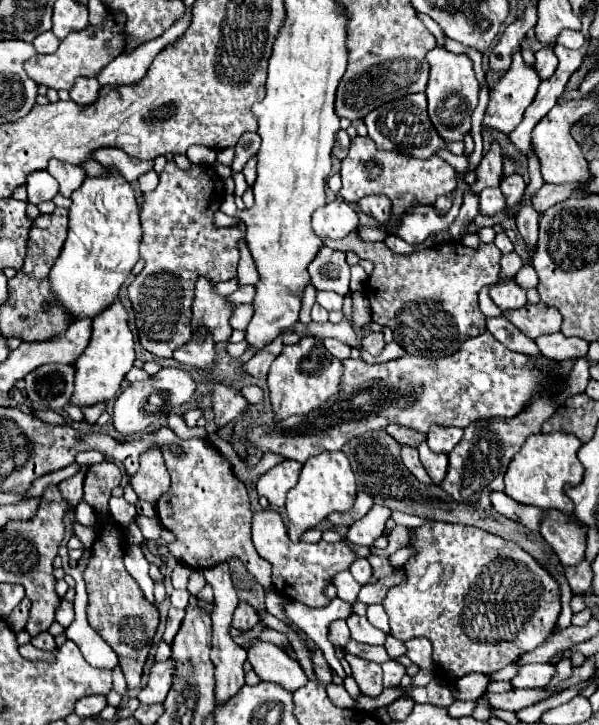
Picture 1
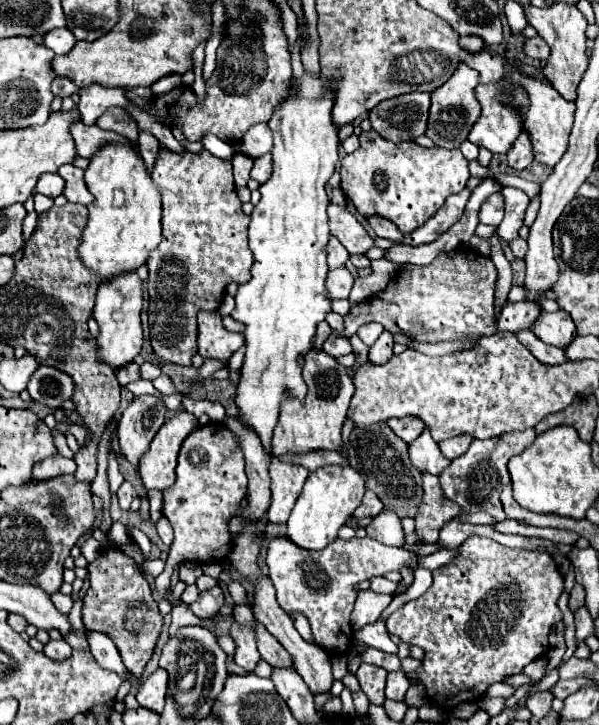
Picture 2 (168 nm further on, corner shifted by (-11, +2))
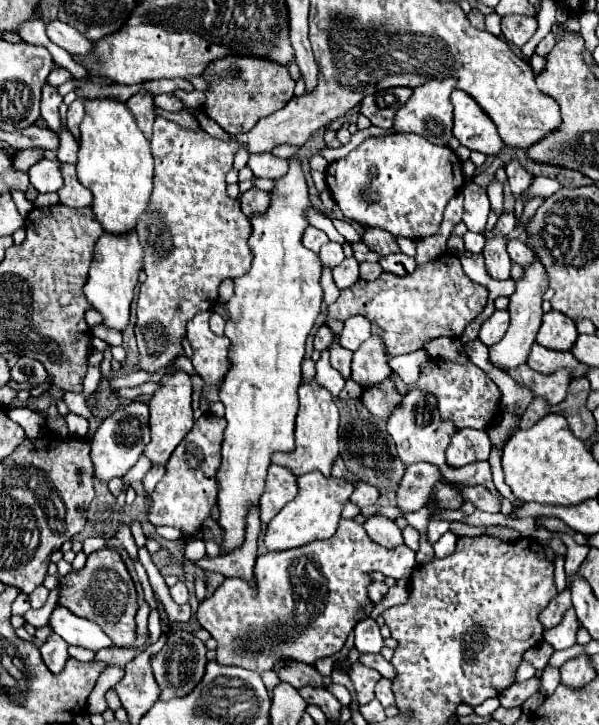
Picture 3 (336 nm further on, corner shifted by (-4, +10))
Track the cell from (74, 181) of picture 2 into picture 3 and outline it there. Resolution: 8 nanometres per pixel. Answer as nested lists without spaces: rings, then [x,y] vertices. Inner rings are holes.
[[[62,165],[64,173],[64,187],[58,191],[60,203],[66,207],[90,207],[92,205],[92,193],[78,181],[76,167],[74,165]]]

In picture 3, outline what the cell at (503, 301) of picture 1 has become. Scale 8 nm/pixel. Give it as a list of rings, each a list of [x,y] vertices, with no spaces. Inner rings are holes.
[[[494,311],[494,315],[488,321],[482,323],[478,339],[486,347],[490,347],[490,345],[498,343],[504,337],[506,329],[508,329],[508,311]]]

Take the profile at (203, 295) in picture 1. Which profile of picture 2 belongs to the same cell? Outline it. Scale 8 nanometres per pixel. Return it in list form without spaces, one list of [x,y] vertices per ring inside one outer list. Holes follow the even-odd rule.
[[[201,311],[199,319],[199,353],[203,357],[227,361],[243,343],[245,337],[241,333],[231,333],[223,327],[221,315],[217,311]]]

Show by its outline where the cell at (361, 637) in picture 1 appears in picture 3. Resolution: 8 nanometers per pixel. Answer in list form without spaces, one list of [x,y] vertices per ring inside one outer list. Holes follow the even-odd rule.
[[[372,617],[360,621],[354,627],[354,647],[360,653],[380,653],[380,649],[384,647],[384,639]]]

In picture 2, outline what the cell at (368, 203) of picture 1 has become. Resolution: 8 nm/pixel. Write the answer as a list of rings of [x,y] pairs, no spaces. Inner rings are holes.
[[[371,217],[369,219],[373,231],[379,235],[379,237],[387,237],[387,239],[393,239],[393,241],[401,241],[403,239],[403,233],[397,229],[397,225],[393,225],[389,219],[385,217]]]

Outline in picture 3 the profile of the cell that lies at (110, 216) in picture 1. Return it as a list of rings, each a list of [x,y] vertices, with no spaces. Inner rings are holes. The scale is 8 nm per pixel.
[[[88,99],[84,103],[86,115],[80,125],[80,151],[78,151],[78,179],[92,191],[92,211],[108,233],[126,233],[136,229],[140,213],[152,195],[154,159],[150,141],[142,135],[130,109],[116,99]]]

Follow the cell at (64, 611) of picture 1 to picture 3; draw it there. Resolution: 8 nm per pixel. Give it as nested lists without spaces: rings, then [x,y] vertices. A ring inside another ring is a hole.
[[[44,585],[36,587],[36,589],[32,591],[32,595],[30,595],[30,603],[32,603],[32,607],[34,607],[34,609],[40,609],[40,607],[46,603],[48,593],[50,593],[50,591],[48,591]]]

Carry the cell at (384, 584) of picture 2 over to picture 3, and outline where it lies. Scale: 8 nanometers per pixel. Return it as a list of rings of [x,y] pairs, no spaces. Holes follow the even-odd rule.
[[[374,581],[368,589],[368,595],[370,595],[372,603],[380,603],[386,593],[388,593],[388,587],[386,587],[386,583],[380,583],[380,581]]]

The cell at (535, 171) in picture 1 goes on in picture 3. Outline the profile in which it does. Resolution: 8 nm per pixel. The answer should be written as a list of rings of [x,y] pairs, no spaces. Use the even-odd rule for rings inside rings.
[[[504,213],[504,215],[500,215],[500,219],[498,219],[498,223],[496,223],[496,233],[498,235],[508,235],[512,229],[514,229],[514,213]]]

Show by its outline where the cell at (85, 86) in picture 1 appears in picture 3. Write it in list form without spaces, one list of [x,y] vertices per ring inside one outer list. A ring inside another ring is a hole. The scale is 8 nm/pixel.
[[[78,97],[78,99],[68,107],[68,129],[70,129],[70,133],[74,135],[76,141],[80,139],[80,131],[78,131],[78,127],[80,127],[82,117],[84,117],[84,99]]]

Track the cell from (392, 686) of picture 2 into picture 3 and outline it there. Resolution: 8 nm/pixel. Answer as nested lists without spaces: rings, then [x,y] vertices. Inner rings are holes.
[[[384,679],[378,681],[378,685],[376,685],[376,699],[378,699],[384,707],[394,705],[394,693],[392,693],[392,683],[390,683],[390,681],[384,681]]]

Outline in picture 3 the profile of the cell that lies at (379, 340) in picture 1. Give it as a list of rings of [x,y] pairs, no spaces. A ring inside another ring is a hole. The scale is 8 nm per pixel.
[[[380,337],[366,339],[352,355],[352,379],[366,389],[382,383],[392,373],[388,355],[384,355],[384,343]]]

